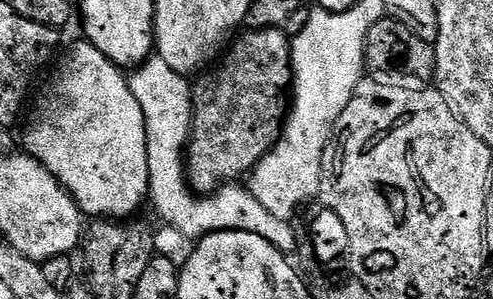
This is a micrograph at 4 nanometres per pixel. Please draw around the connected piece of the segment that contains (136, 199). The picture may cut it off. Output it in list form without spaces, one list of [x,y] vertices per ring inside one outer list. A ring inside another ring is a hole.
[[[89,43],[75,45],[51,82],[39,93],[39,102],[27,121],[21,145],[56,177],[75,198],[80,210],[91,219],[131,219],[151,192],[147,162],[147,128],[141,103],[137,103],[124,70]]]

